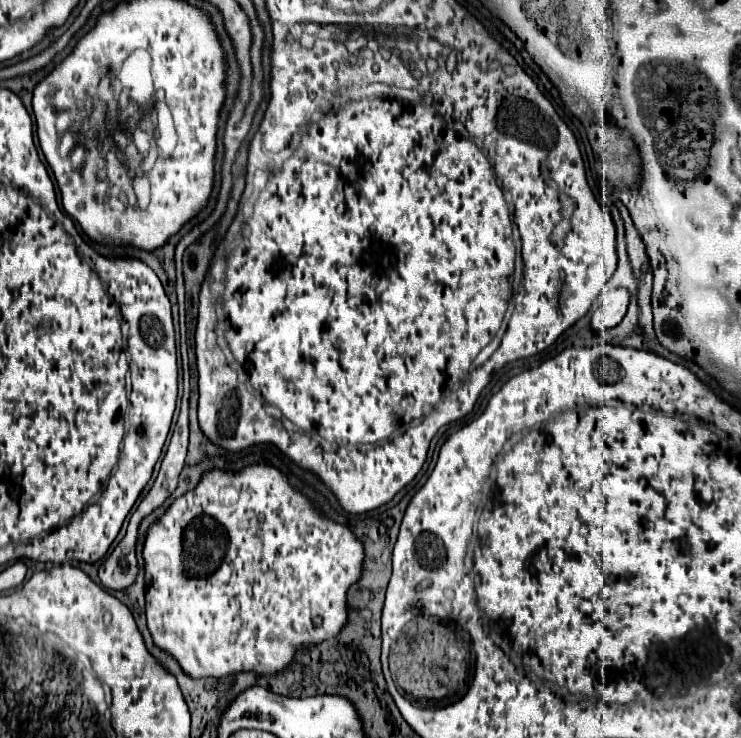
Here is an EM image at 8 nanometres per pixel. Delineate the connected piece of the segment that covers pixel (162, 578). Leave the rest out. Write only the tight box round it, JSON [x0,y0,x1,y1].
[142,459,364,679]

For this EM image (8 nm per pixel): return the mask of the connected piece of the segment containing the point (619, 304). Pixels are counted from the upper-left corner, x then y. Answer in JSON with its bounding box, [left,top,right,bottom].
[591,287,630,333]

